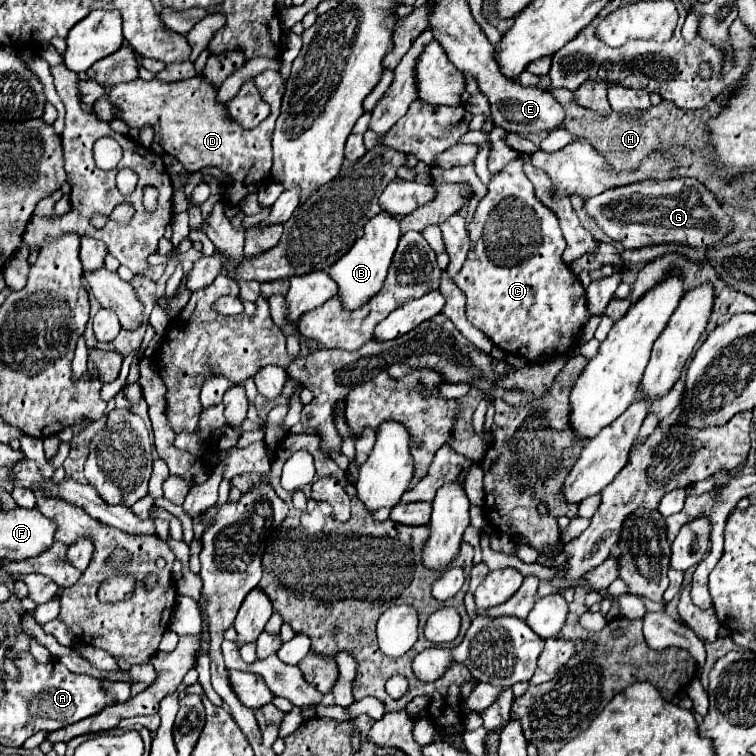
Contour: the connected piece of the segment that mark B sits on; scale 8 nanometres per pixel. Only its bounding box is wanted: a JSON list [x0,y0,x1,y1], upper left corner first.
[329,212,401,310]

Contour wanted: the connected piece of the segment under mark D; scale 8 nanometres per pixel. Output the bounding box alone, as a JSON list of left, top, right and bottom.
[93,70,285,206]

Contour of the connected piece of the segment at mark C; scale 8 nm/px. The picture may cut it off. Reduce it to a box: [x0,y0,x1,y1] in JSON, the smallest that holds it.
[455,158,589,362]

